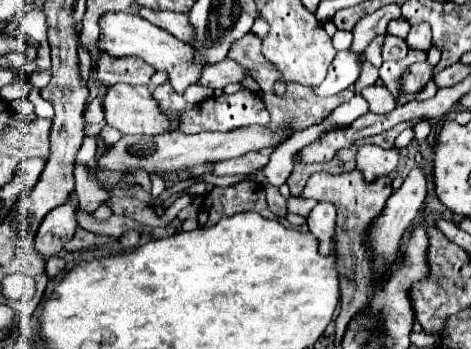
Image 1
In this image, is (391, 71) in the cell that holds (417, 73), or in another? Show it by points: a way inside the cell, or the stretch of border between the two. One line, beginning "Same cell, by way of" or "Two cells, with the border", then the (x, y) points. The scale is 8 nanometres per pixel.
Two cells, with the border (402, 96), (401, 79), (404, 75), (404, 72), (412, 64), (419, 63), (419, 61), (421, 61)

